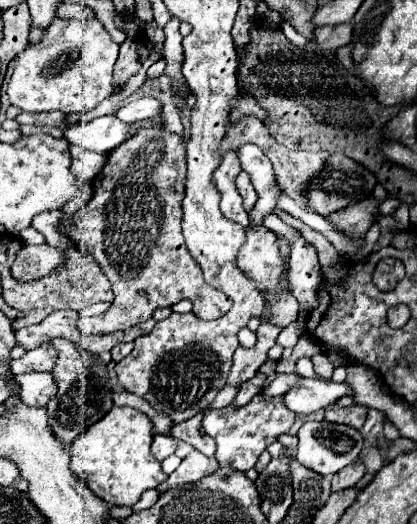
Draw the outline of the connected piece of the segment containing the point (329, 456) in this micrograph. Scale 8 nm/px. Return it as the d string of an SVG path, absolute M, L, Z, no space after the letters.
M306 422L300 430L298 430L298 450L296 450L296 460L302 462L304 466L316 470L322 476L330 476L340 472L344 466L352 464L362 448L364 448L364 438L360 434L360 430L356 428L348 428L346 424L332 424L332 422Z

